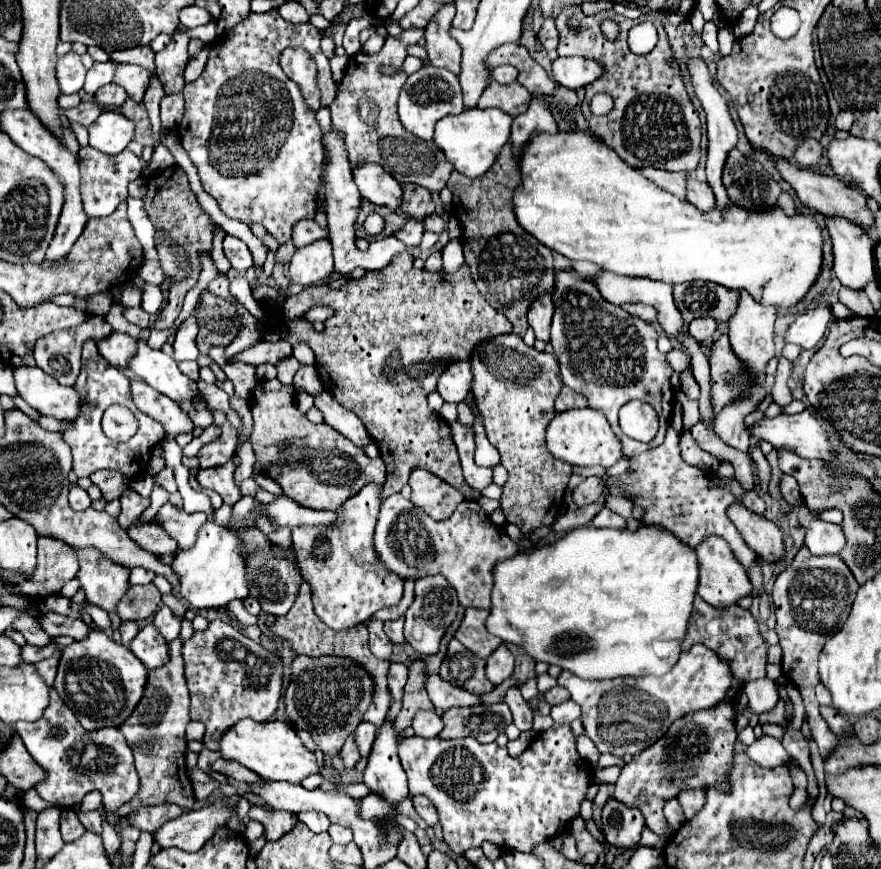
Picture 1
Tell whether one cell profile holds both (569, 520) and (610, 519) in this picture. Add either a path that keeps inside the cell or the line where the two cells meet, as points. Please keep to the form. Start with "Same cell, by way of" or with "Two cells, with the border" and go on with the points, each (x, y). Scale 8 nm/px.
Two cells, with the border (591, 525), (592, 520), (595, 518), (596, 515), (598, 515), (598, 513), (604, 507)

